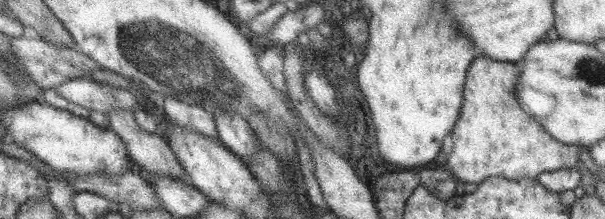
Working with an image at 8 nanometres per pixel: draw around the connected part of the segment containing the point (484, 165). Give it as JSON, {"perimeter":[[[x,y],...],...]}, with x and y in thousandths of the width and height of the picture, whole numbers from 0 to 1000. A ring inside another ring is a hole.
{"perimeter":[[[792,251],[779,279],[769,333],[764,411],[765,466],[747,584],[747,680],[736,731],[740,785],[765,836],[792,840],[808,804],[835,817],[888,813],[894,785],[927,772],[954,776],[957,694],[965,667],[931,658],[917,639],[891,562],[886,562],[860,484],[851,438],[853,365],[858,356],[858,292],[815,274],[805,251]]]}

